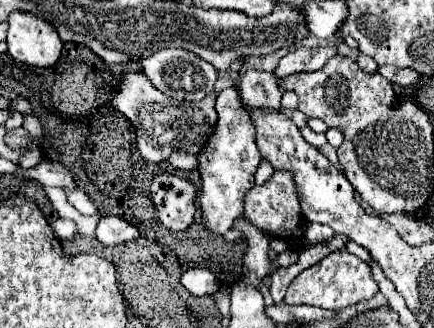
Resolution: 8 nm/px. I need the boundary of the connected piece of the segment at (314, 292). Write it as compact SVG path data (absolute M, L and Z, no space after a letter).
M366 262L364 264L318 264L300 272L298 278L294 278L294 282L288 286L284 302L286 304L312 304L320 308L338 310L338 308L356 304L364 298L372 298L376 292L378 292L378 284L374 284L370 266Z

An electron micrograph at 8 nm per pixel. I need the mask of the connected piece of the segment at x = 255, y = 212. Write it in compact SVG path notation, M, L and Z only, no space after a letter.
M274 172L264 186L254 186L244 198L244 214L260 230L264 230L266 234L272 234L274 238L284 238L292 246L296 246L304 234L306 220L302 218L300 202L294 194L294 182L290 172Z

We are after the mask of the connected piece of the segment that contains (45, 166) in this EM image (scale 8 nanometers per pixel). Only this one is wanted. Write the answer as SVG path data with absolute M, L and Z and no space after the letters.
M43 159L36 168L26 170L26 176L38 180L44 186L60 186L64 190L76 190L78 188L78 182L74 180L74 174L68 168L64 168L58 162L46 159Z

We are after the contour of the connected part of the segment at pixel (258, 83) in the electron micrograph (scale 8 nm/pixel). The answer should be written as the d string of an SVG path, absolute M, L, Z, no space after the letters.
M242 68L240 82L242 100L254 108L280 110L282 92L278 88L278 78L272 72L258 72L254 68Z

